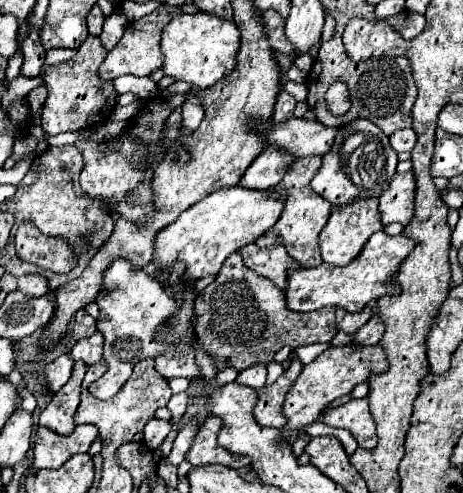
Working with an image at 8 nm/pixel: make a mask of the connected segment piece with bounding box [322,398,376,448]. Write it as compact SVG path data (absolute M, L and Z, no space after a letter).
M366 398L350 400L342 406L330 408L322 416L322 422L326 426L350 430L354 434L354 438L358 440L360 448L374 448L374 444L376 444L376 424L370 414Z

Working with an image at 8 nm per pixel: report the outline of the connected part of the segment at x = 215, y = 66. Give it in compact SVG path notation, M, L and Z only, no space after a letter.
M206 12L180 14L166 24L160 46L164 54L164 74L174 80L184 80L196 90L204 90L234 70L240 48L240 32L232 20L220 20Z

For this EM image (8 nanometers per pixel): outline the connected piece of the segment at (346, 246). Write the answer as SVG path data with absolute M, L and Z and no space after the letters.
M358 198L352 204L346 206L334 206L332 214L326 222L326 226L320 232L320 252L322 252L322 260L334 266L346 266L350 264L360 250L364 248L364 244L368 242L368 238L376 232L382 230L384 226L378 220L378 198Z

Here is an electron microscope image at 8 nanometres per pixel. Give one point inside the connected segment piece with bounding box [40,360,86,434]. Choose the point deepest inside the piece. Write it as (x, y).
(59, 415)

